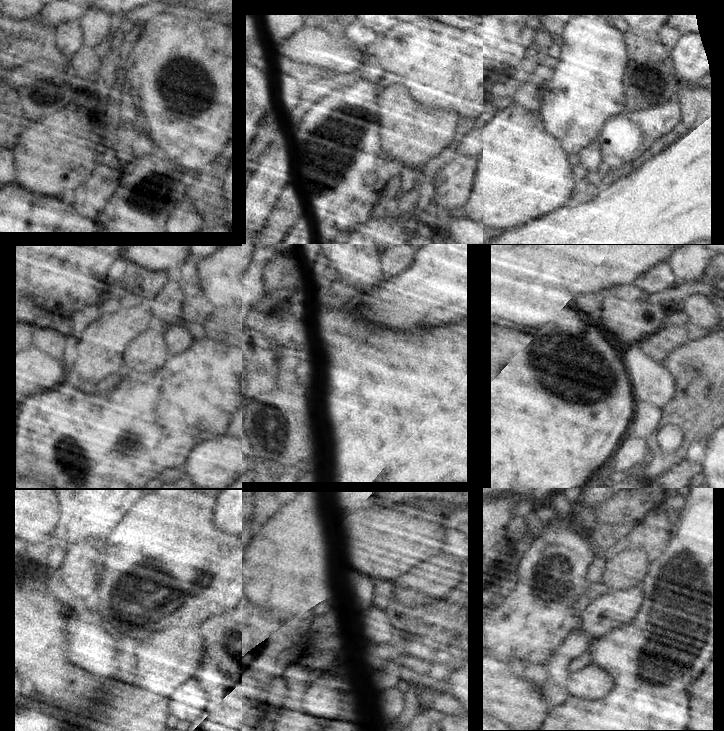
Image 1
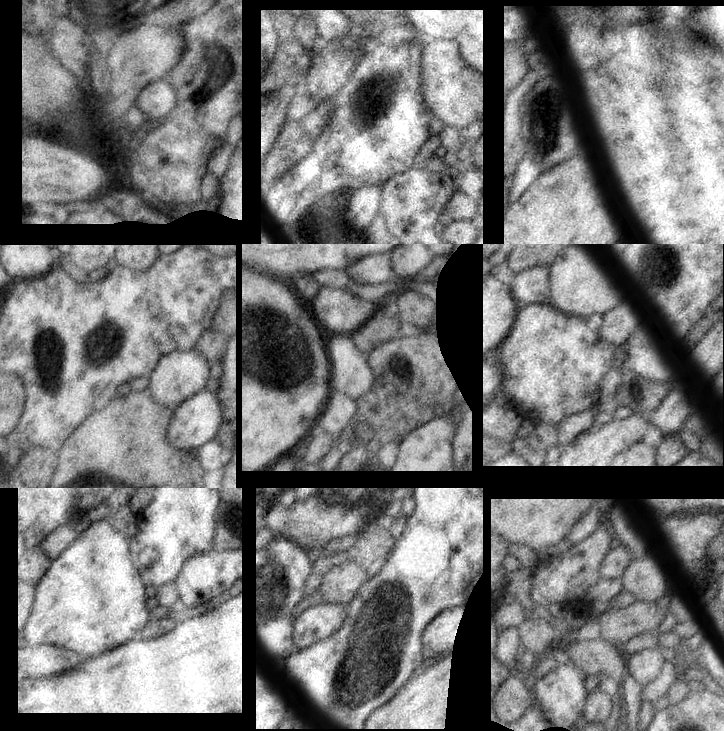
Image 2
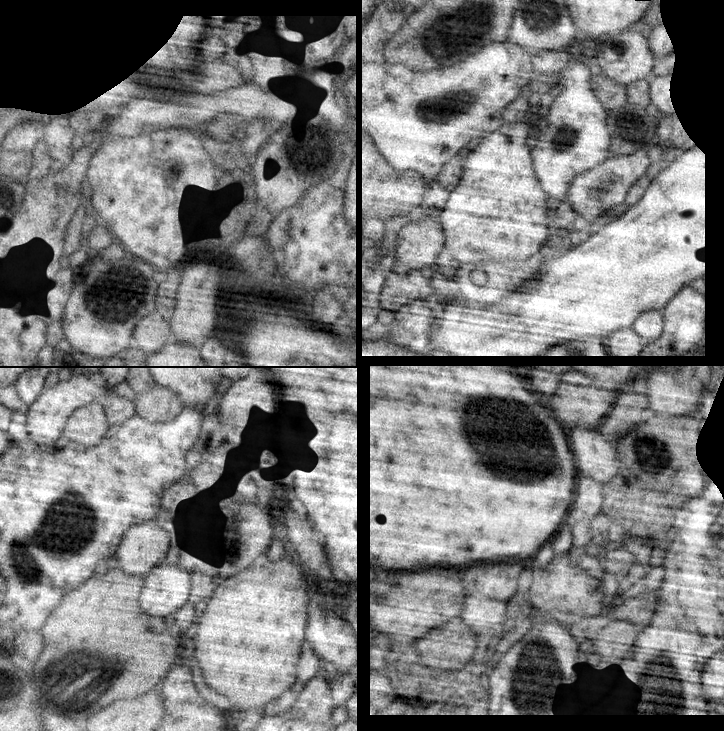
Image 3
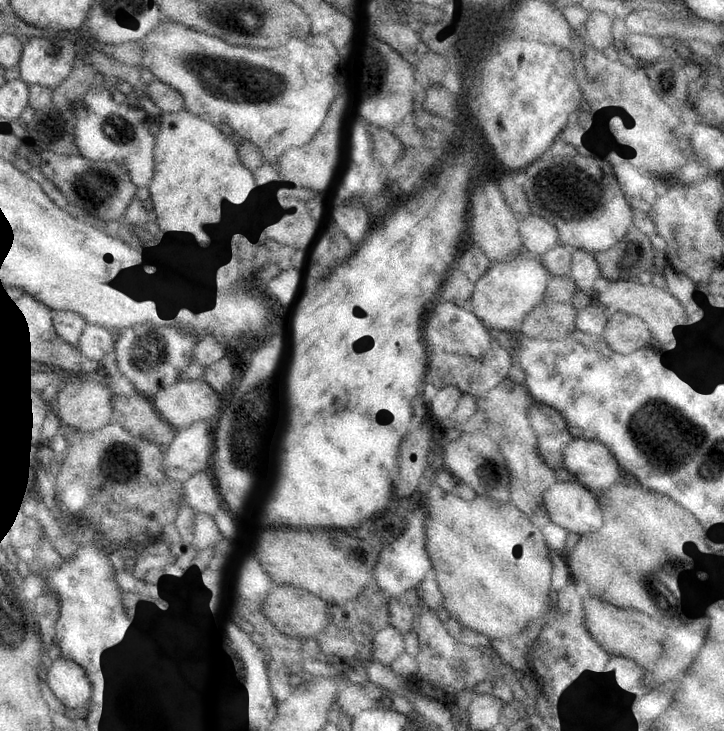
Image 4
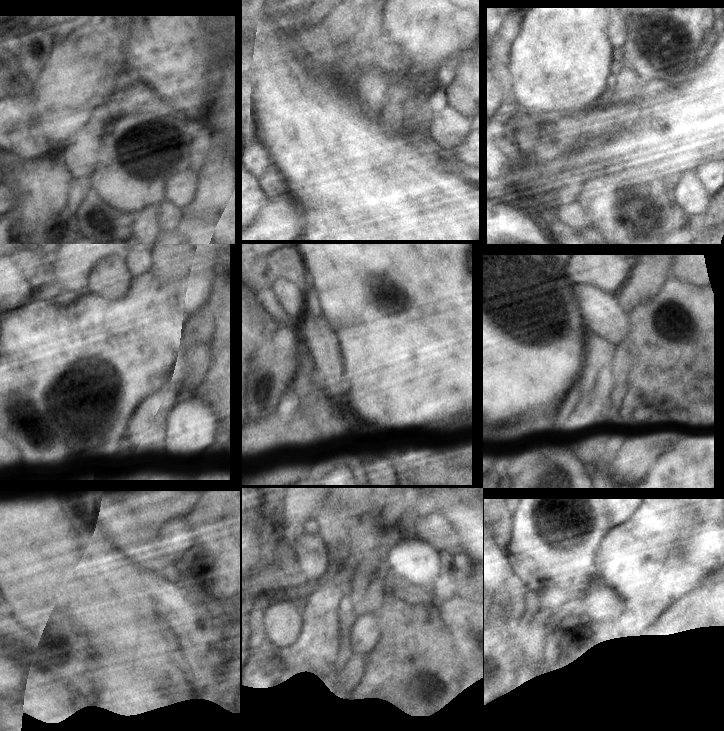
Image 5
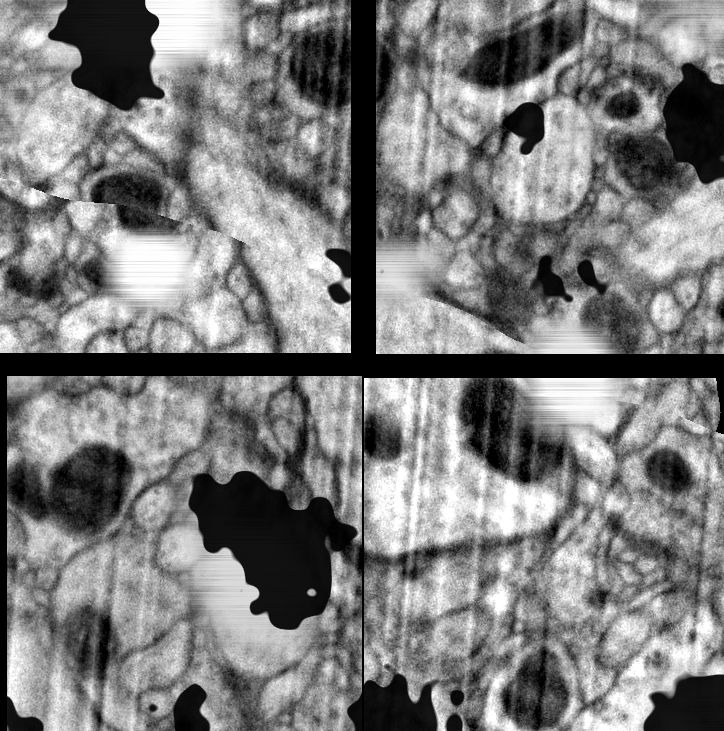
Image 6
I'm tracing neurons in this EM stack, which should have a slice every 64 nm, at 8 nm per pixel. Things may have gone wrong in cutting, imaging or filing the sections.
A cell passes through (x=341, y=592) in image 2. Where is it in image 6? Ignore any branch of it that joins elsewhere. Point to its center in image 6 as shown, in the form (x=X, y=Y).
(x=630, y=631)

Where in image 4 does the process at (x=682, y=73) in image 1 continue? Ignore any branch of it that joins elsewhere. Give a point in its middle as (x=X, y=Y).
(x=13, y=96)

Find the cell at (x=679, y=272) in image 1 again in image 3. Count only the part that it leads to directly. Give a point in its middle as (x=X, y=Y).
(x=622, y=345)

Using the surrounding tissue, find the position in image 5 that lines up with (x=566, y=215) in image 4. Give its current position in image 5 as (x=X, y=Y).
(x=152, y=172)

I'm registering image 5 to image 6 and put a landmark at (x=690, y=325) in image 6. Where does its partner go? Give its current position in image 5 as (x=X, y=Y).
(x=718, y=205)

